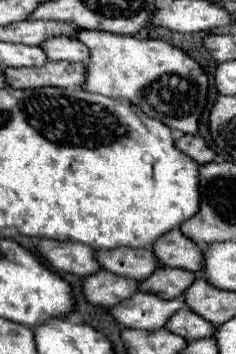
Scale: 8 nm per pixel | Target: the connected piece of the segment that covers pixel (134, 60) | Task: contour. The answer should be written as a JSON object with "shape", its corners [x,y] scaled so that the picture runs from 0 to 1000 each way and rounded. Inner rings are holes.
{"shape":[[[339,88],[331,116],[347,116],[381,150],[364,229],[339,240],[356,257],[534,280],[720,364],[831,376],[839,336],[873,297],[881,218],[814,161],[686,110],[585,110],[458,88]]]}

